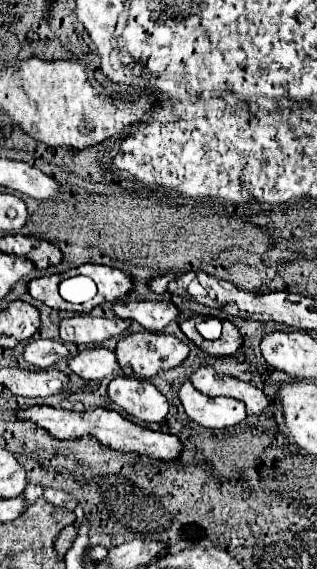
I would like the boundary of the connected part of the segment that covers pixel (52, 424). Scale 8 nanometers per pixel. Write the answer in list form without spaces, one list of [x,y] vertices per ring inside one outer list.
[[[30,407],[26,411],[18,411],[16,415],[18,415],[18,419],[32,421],[32,423],[38,423],[40,427],[46,427],[46,431],[50,431],[58,439],[74,439],[74,437],[82,437],[82,435],[94,435],[96,439],[100,439],[100,443],[106,443],[108,447],[114,447],[116,451],[138,451],[138,453],[144,453],[144,455],[150,455],[156,459],[166,459],[166,461],[176,459],[182,451],[182,443],[178,437],[144,429],[110,409],[90,409],[90,411],[74,413],[74,411],[66,411],[60,407],[58,409],[56,407]]]

